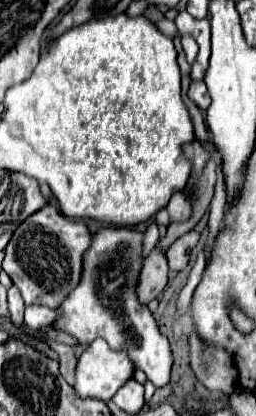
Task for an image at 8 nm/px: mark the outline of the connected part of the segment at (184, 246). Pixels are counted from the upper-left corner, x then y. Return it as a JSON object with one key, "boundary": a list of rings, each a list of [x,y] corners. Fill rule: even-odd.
{"boundary":[[[189,231],[183,237],[179,237],[169,249],[167,249],[167,263],[169,269],[173,271],[181,271],[185,269],[187,261],[189,261],[189,251],[197,245],[199,241],[199,233],[197,231]]]}

